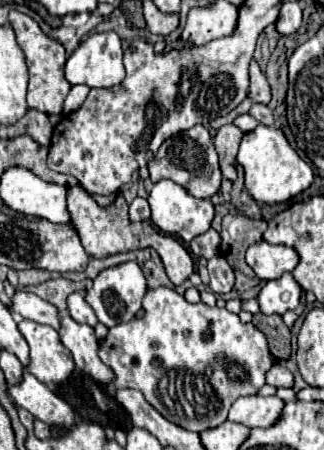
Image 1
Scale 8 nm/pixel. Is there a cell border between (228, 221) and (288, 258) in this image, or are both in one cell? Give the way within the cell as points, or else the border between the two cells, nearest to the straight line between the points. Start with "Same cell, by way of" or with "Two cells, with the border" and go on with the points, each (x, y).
Two cells, with the border (262, 281), (257, 276), (257, 274), (255, 274), (255, 271), (247, 264), (246, 253), (249, 246), (259, 243), (261, 242), (261, 240), (264, 239)

